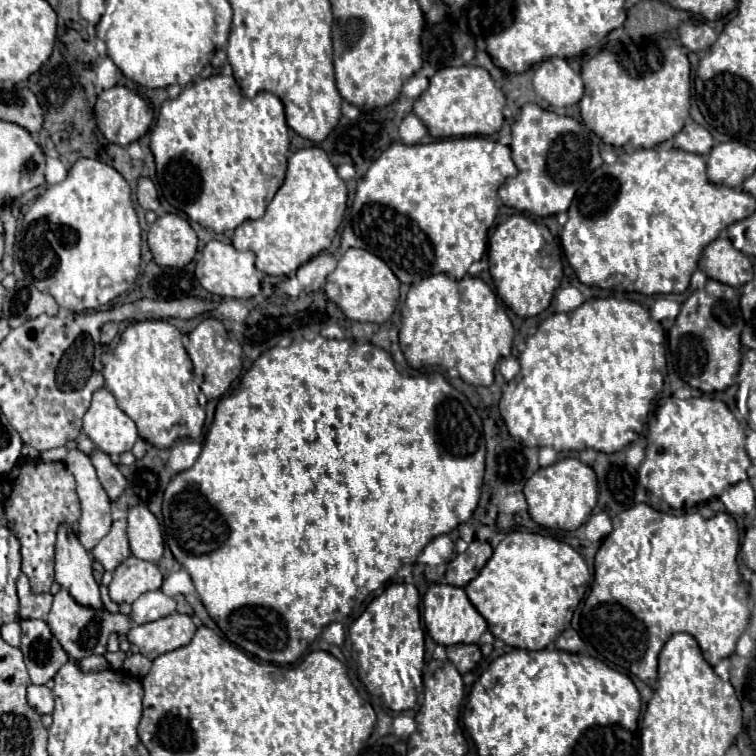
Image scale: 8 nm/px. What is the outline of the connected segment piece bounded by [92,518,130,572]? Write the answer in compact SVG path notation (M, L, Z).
M114 520L110 532L94 546L92 554L94 558L108 570L114 572L116 566L120 566L128 556L130 556L130 548L128 548L128 538L126 538L126 520Z

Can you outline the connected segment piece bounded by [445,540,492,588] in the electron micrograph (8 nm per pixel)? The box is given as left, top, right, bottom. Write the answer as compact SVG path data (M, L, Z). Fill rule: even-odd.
M474 540L468 546L468 550L457 555L448 564L445 574L446 582L450 586L464 588L470 580L474 580L478 576L478 572L482 570L482 566L488 562L490 556L492 556L490 544Z

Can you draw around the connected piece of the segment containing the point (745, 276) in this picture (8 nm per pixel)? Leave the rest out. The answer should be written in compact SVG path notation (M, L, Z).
M716 238L702 252L698 268L712 280L740 288L752 278L752 260L738 252L728 238Z

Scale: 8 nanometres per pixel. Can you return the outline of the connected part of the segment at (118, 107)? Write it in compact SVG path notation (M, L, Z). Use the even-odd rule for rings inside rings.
M126 86L104 90L96 100L93 113L106 140L118 146L128 146L142 138L152 124L148 104Z

